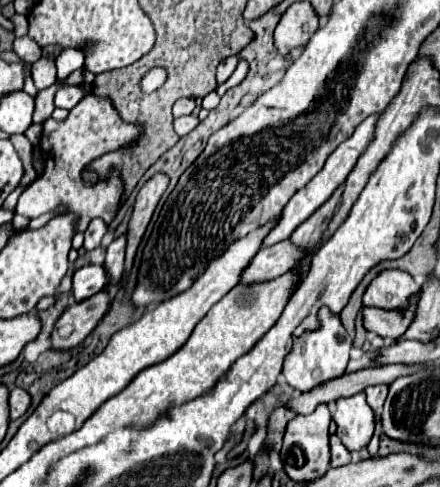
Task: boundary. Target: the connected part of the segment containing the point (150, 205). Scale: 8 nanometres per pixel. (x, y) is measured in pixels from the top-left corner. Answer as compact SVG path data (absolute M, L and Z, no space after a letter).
M154 174L138 192L136 196L136 204L134 204L134 212L130 216L128 222L128 244L126 244L126 268L132 266L136 248L140 244L142 234L146 232L146 226L154 214L154 208L160 200L160 196L164 194L164 190L168 188L168 176L166 174Z

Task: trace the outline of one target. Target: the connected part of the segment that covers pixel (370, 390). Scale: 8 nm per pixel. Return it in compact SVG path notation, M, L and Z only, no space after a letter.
M380 384L380 386L368 386L366 390L366 396L368 396L368 404L372 410L380 410L384 406L384 400L388 396L388 386Z

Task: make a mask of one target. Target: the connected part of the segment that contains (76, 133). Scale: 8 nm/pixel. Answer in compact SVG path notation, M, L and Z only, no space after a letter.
M56 82L54 86L46 88L46 90L40 90L38 96L36 96L36 108L34 108L34 124L42 124L44 130L42 130L42 136L40 136L40 152L42 152L42 160L46 160L44 164L44 172L42 176L38 176L38 180L34 184L30 184L18 198L18 206L16 206L16 214L22 214L26 218L38 218L46 212L54 212L60 204L66 206L68 212L76 214L76 222L74 222L74 230L76 232L84 232L86 226L90 224L92 218L102 218L106 224L112 222L112 218L116 216L118 212L118 202L120 202L120 196L122 196L122 186L120 186L120 176L116 172L110 174L110 178L102 180L102 182L96 182L96 184L84 184L80 180L80 172L82 168L96 160L98 156L106 154L106 152L112 152L112 150L118 150L118 146L124 146L132 140L136 140L136 136L142 132L140 126L134 126L134 124L126 124L122 122L122 118L114 112L112 108L112 102L108 98L98 98L94 94L86 94L72 110L70 110L70 116L64 120L64 122L56 122L54 118L50 118L54 109L54 92L60 88L60 82Z

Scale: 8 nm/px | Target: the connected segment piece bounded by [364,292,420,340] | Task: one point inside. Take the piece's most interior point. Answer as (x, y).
(390, 324)

